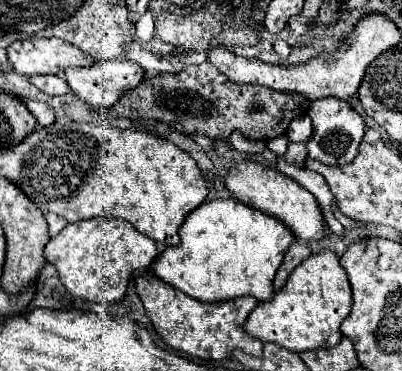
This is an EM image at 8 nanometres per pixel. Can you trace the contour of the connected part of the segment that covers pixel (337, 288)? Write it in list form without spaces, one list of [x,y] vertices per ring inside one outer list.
[[[320,250],[310,254],[308,260],[292,270],[286,286],[272,296],[272,300],[260,302],[248,316],[244,328],[250,336],[262,342],[280,344],[292,352],[332,348],[340,342],[340,324],[350,314],[352,292],[340,258],[332,250]]]

